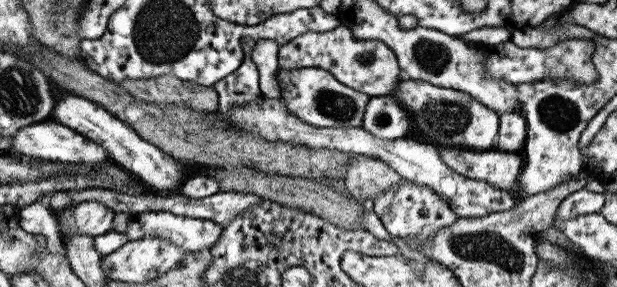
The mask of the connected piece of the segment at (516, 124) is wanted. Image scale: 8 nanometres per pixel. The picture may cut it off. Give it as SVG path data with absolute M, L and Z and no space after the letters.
M501 113L499 115L497 144L494 149L502 152L519 153L527 138L526 118L519 113Z

